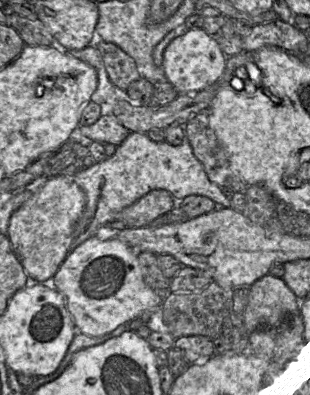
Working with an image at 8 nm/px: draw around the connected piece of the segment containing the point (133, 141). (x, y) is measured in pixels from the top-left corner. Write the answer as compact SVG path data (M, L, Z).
M130 132L117 146L114 155L79 171L73 180L85 193L86 206L76 223L71 250L94 237L103 226L117 221L118 213L152 190L166 190L177 201L190 195L205 196L214 201L218 208L234 209L234 202L208 178L203 165L193 154L186 133L181 145L172 146L167 141L152 141L147 133Z

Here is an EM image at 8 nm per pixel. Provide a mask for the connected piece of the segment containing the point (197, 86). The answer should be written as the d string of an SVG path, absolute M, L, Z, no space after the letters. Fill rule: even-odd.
M203 29L180 30L179 35L166 47L162 69L165 78L179 94L196 93L215 84L224 74L227 56L218 42Z

